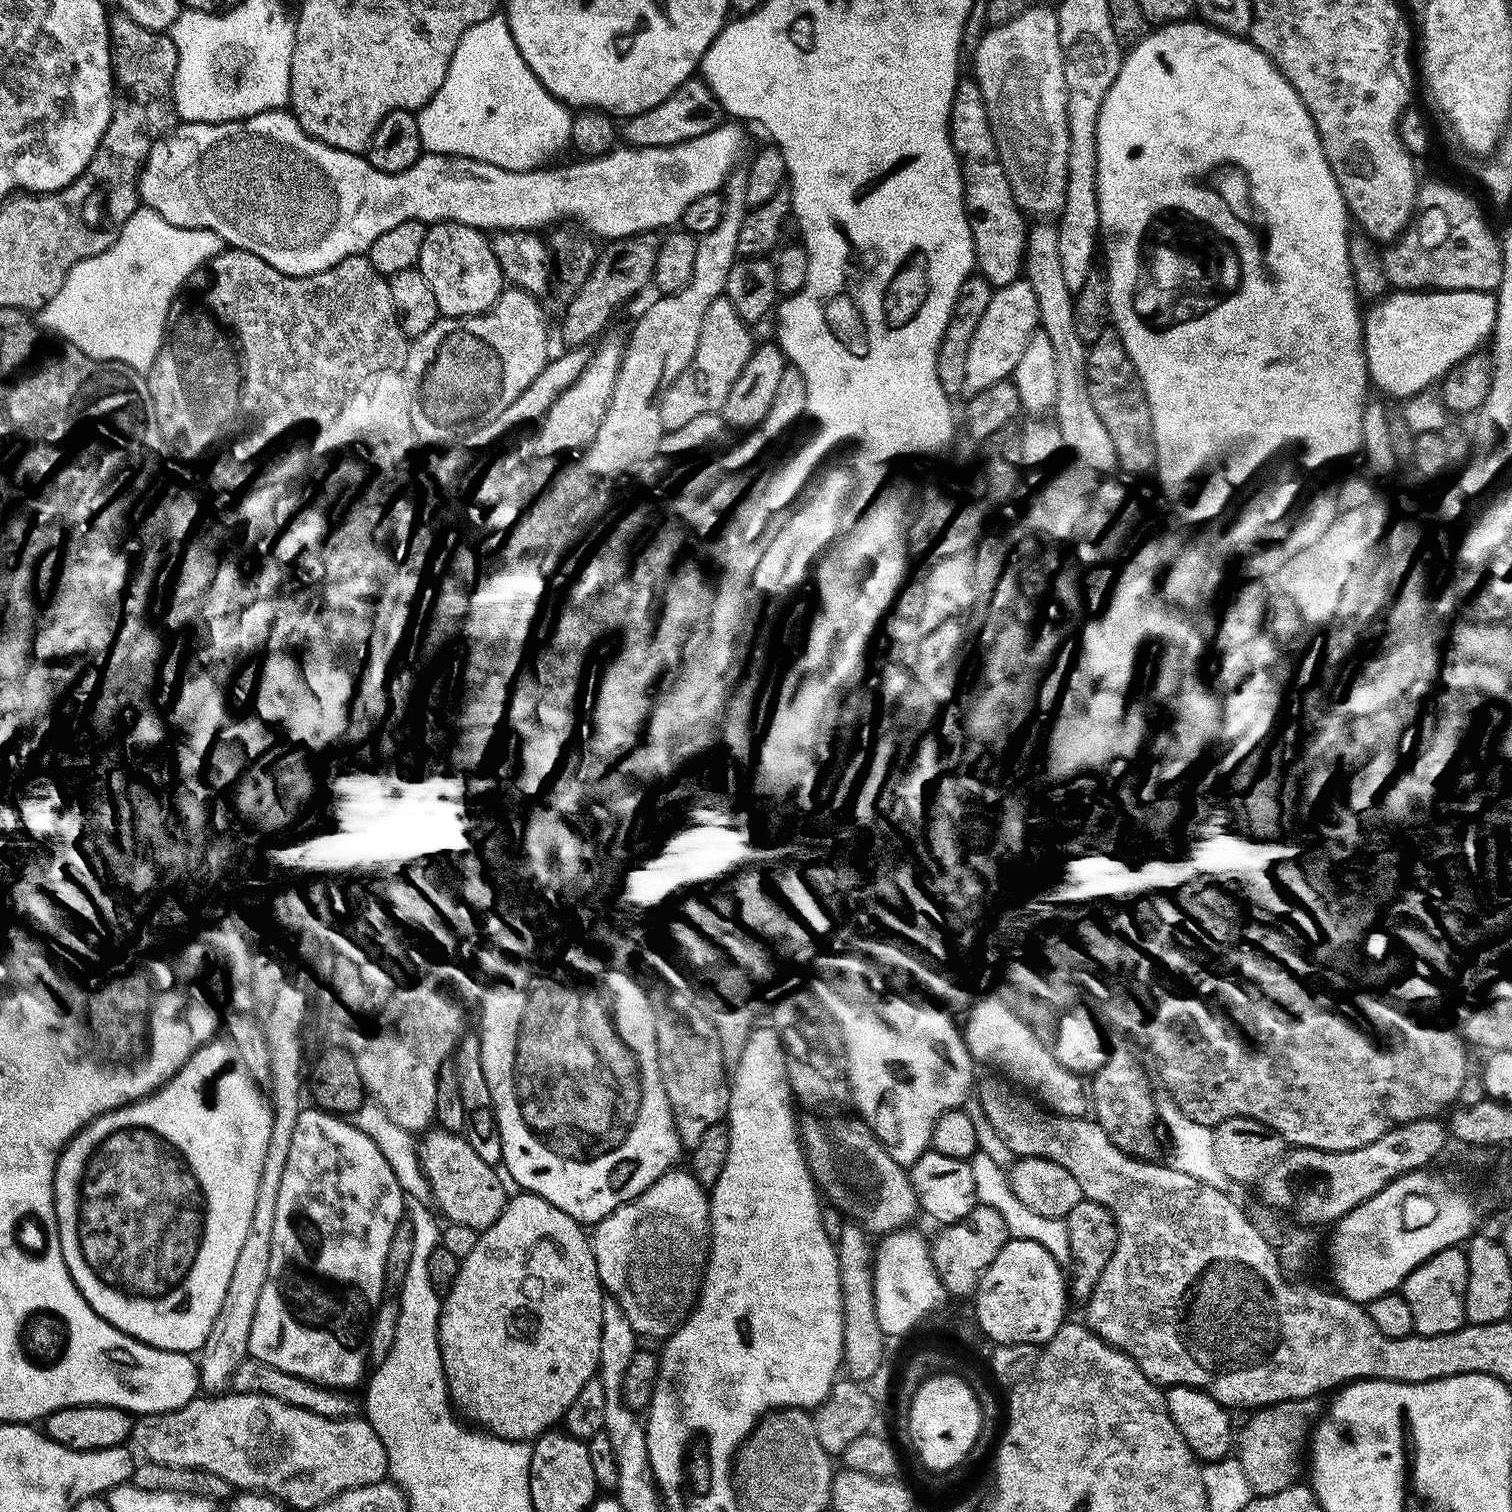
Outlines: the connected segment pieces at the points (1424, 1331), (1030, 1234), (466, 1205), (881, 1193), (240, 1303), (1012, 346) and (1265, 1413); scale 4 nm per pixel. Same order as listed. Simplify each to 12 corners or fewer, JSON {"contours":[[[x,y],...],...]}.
{"contours":[[[1443,1248],[1402,1294],[1415,1335],[1465,1327],[1468,1254]],[[977,1149],[969,1164],[977,1201],[1002,1214],[1009,1237],[1034,1240],[1069,1261],[1063,1219],[1014,1194],[1007,1171]],[[459,1132],[419,1137],[445,1221],[489,1228],[510,1199]],[[867,1120],[799,1125],[816,1187],[883,1238],[920,1200]],[[278,1196],[254,1200],[222,1310],[198,1353],[200,1386],[223,1393],[248,1355],[270,1266]],[[1021,278],[995,289],[970,340],[961,395],[1009,379],[1039,329]],[[1321,1401],[1251,1413],[1238,1459],[1256,1496],[1301,1479]]]}

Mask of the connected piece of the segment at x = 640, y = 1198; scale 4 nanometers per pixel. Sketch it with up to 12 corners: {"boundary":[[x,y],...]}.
{"boundary":[[669,1170],[590,1232],[637,1337],[667,1338],[708,1264],[709,1193]]}

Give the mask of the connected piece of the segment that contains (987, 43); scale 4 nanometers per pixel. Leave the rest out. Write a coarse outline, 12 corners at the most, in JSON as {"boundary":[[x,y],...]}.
{"boundary":[[1056,13],[976,48],[974,79],[1020,211],[1064,209],[1068,111]]}

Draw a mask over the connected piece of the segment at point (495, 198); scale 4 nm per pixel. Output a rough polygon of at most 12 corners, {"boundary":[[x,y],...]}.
{"boundary":[[288,110],[180,122],[138,200],[287,276],[398,222],[667,229],[737,167],[721,123],[511,172],[383,172]]}

